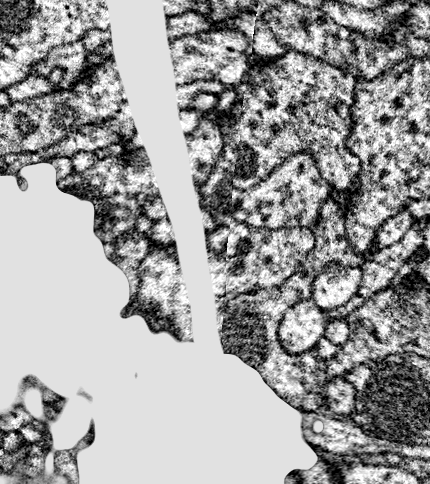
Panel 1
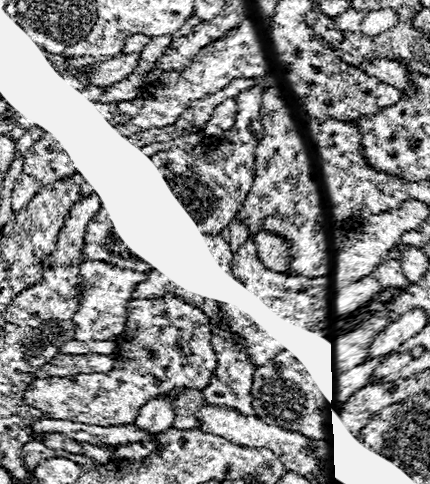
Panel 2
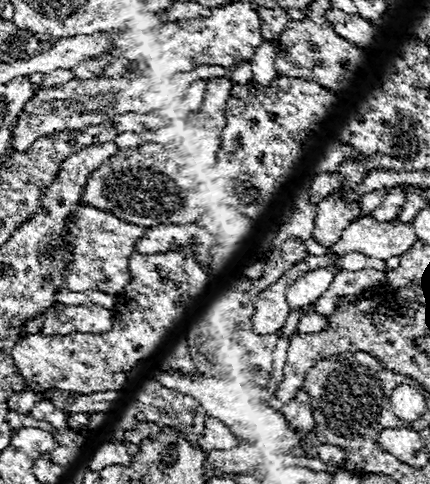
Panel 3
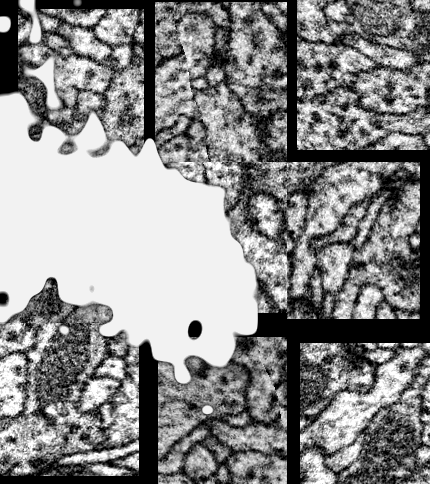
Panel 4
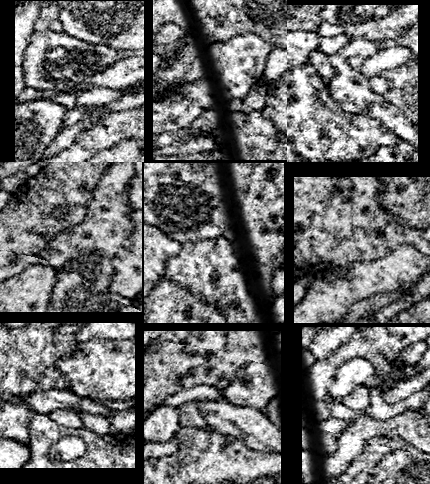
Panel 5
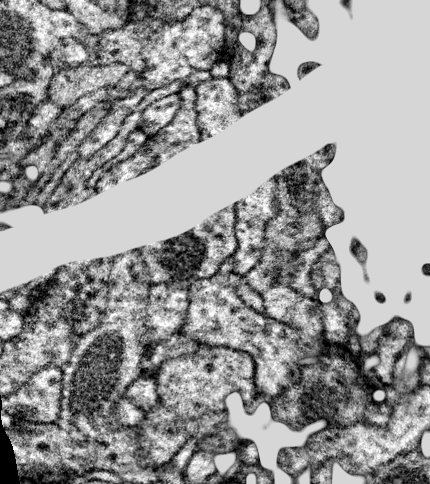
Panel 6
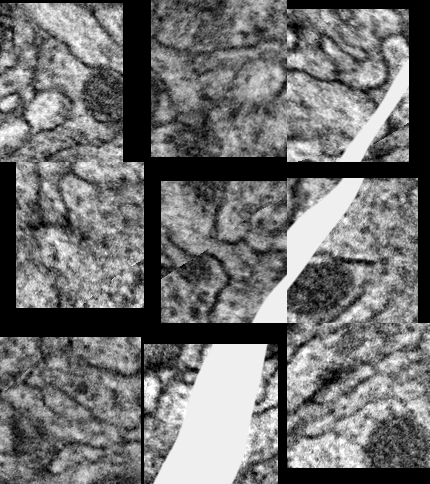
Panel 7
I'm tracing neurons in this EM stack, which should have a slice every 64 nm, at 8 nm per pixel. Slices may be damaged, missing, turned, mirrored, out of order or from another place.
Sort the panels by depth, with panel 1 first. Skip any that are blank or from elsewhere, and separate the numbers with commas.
1, 7, 3, 2, 5, 4, 6

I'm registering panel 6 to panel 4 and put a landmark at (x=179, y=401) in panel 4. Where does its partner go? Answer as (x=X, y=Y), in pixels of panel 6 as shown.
(x=186, y=402)

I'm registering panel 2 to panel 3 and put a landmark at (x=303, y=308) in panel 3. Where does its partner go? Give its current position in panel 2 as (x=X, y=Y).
(x=393, y=348)

